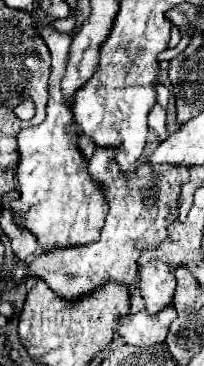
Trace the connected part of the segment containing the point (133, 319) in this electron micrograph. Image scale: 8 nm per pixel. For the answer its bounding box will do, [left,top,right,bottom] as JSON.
[118,303,176,347]

